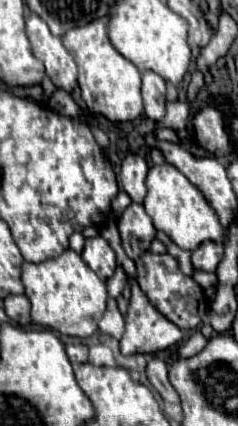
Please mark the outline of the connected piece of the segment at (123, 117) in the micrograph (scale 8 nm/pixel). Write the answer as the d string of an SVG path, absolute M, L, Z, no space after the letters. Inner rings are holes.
M98 18L94 22L88 22L86 26L68 30L62 42L78 64L78 86L88 110L102 114L110 122L134 120L144 112L140 94L140 72L108 40L108 18Z

